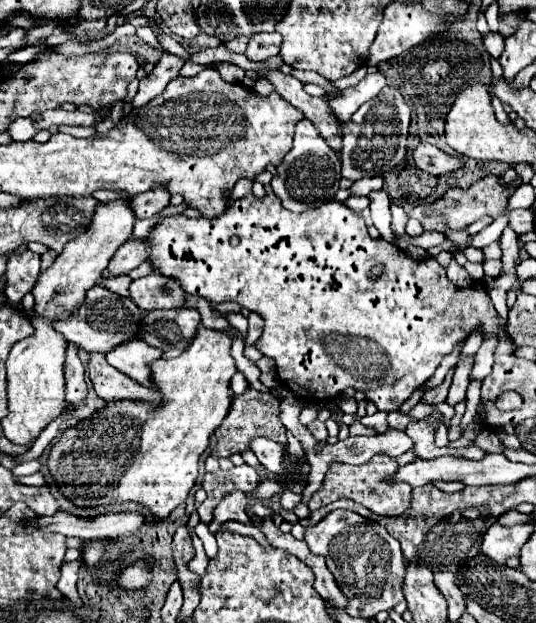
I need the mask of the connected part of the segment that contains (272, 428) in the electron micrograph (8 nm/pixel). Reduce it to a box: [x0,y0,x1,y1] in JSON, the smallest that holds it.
[212,387,286,459]

